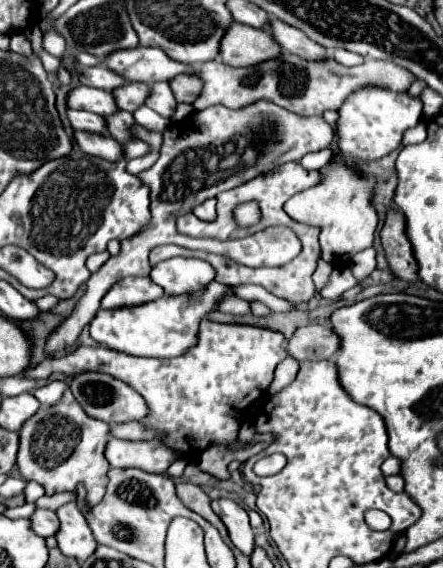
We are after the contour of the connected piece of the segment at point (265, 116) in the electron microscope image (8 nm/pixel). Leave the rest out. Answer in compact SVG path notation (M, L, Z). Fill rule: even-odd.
M255 101L247 107L241 107L241 109L229 109L225 105L213 105L213 107L207 107L203 111L195 111L189 121L185 123L173 123L169 125L165 131L163 131L163 147L161 147L161 157L157 159L157 163L139 173L137 177L149 185L151 189L151 223L141 229L137 235L121 241L121 253L111 257L97 273L93 273L87 281L87 289L85 289L85 295L77 301L73 313L69 317L65 317L61 321L61 325L57 329L53 329L47 339L45 339L45 355L55 355L57 351L65 349L65 347L73 347L75 341L79 339L83 327L87 323L91 323L91 319L97 315L99 307L101 307L101 299L105 297L105 293L121 279L125 277L149 277L151 273L151 265L149 265L149 253L153 247L159 247L159 245L167 245L167 243L173 243L173 245L181 245L181 247L187 247L187 249L201 249L201 251L207 251L207 253L215 253L215 255L223 255L223 257L229 257L233 259L235 263L239 265L247 265L247 267L279 267L279 265L285 265L289 263L291 259L295 259L299 253L301 253L301 241L295 237L295 233L289 229L289 227L267 227L263 231L257 231L241 241L213 241L213 239L193 239L193 237L187 237L187 235L181 235L177 229L175 229L175 219L179 215L185 215L189 213L195 205L203 203L205 199L209 197L217 197L219 193L223 191L229 191L237 185L243 185L259 175L265 175L269 171L273 171L277 165L279 165L279 157L285 155L287 151L293 155L293 161L299 161L303 155L311 153L311 151L321 151L321 149L327 149L331 145L335 137L335 131L333 127L323 119L323 117L305 117L305 115L299 115L299 113L293 113L293 111L287 111L287 109L281 109L279 105L275 105L273 101Z

